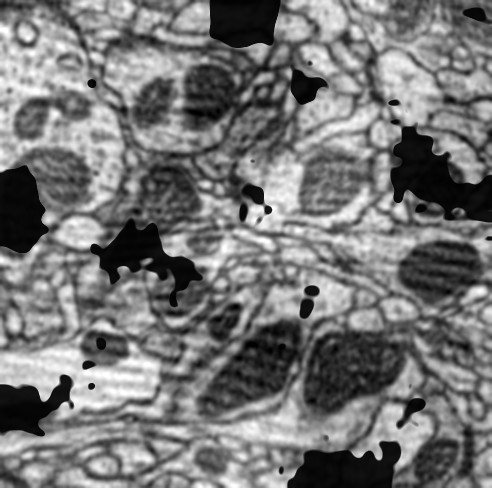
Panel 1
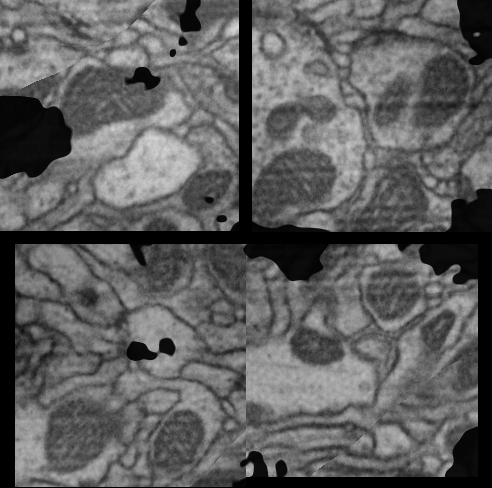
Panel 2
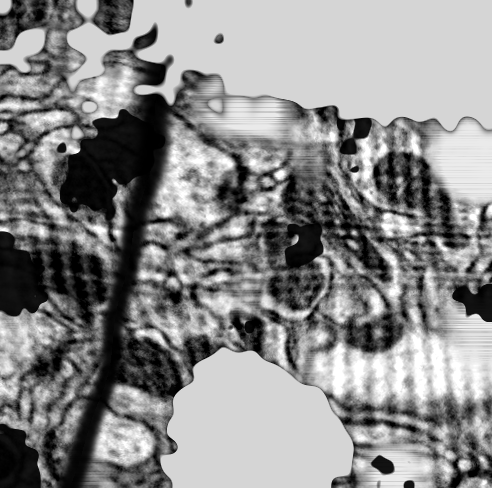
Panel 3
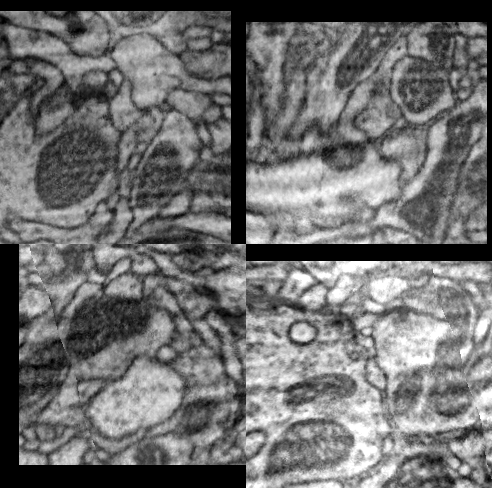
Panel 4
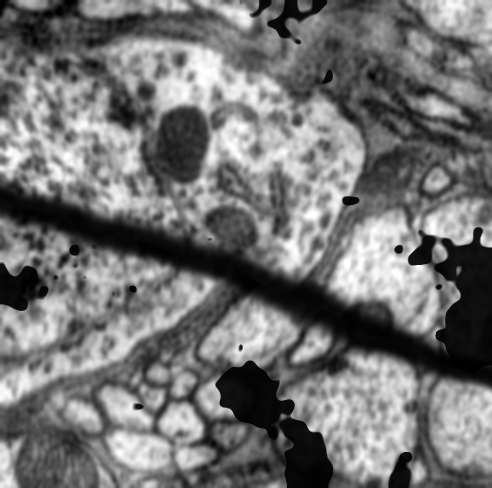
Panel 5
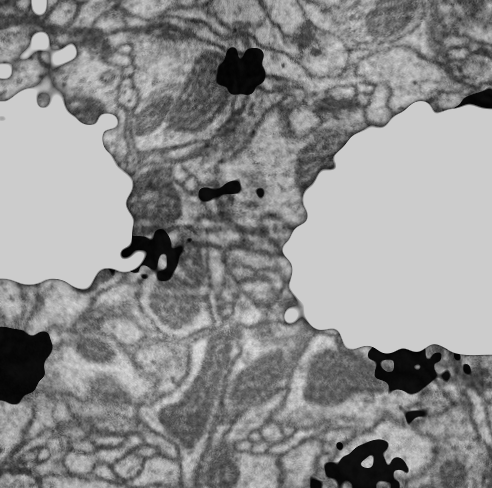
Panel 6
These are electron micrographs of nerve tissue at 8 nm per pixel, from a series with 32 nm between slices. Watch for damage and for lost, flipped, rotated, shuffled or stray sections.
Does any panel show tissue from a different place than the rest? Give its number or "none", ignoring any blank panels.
5

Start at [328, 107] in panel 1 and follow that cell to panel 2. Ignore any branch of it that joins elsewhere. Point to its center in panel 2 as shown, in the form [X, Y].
[58, 369]

